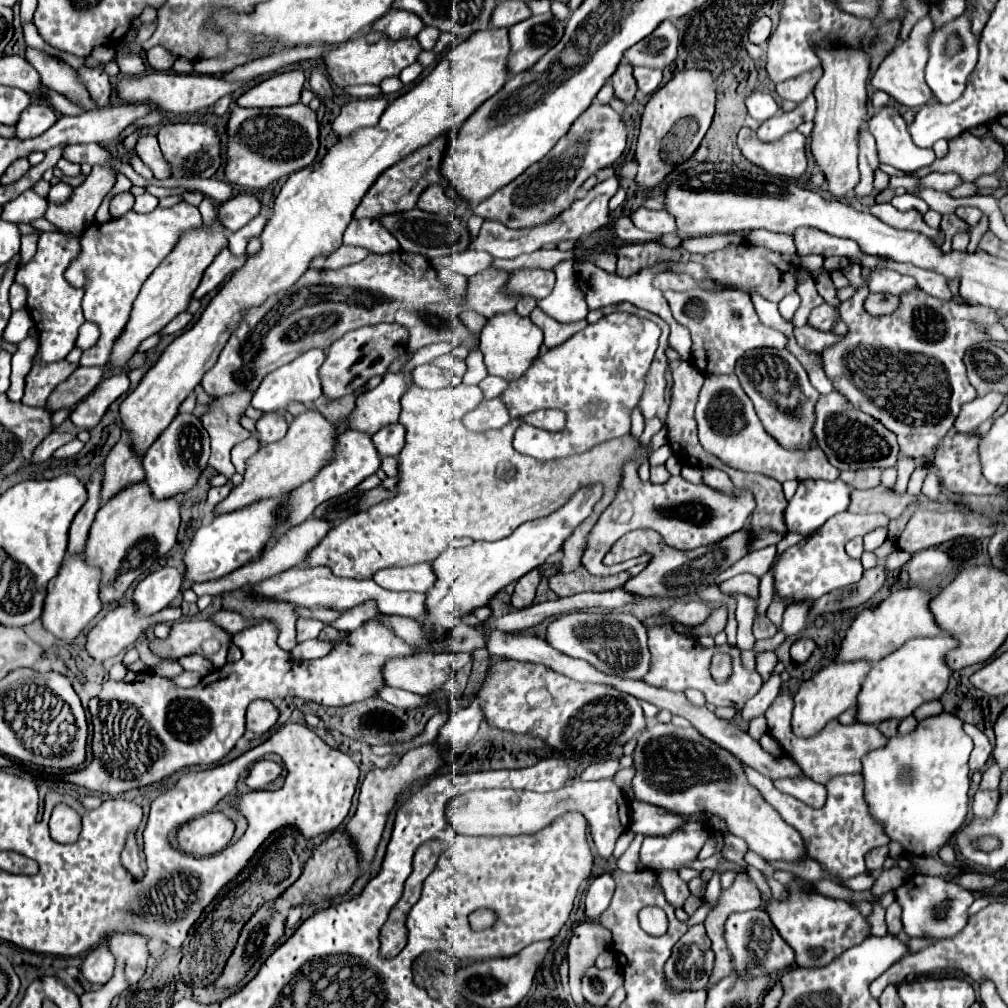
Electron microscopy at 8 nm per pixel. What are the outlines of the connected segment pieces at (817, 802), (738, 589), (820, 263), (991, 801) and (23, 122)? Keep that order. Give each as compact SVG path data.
M802 776L802 778L780 778L780 780L774 782L774 786L780 792L790 794L790 796L802 800L804 804L808 804L812 808L822 808L824 802L826 802L826 786L816 784L808 776Z
M738 574L738 576L722 582L720 590L724 594L746 594L754 602L758 602L758 584L760 584L758 576L754 576L754 574Z
M798 256L798 260L800 260L800 266L808 272L824 268L824 258L822 256Z
M978 790L978 792L974 794L972 812L974 812L976 818L994 816L998 802L1000 802L1000 792L998 792L998 790Z
M34 102L34 104L30 104L30 106L22 112L22 116L20 116L18 124L16 124L16 138L26 140L26 138L40 136L40 134L46 132L54 122L56 122L54 110L52 110L48 104Z

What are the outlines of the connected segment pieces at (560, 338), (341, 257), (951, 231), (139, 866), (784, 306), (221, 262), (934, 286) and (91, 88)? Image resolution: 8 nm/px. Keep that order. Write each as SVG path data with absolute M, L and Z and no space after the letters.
M534 308L534 310L532 310L530 320L532 320L534 324L537 324L537 326L543 331L543 343L548 348L559 346L576 332L583 330L588 325L586 319L578 320L578 322L569 324L556 322L556 320L552 320L548 314L544 314L540 308Z
M340 246L336 252L314 260L310 264L310 268L320 268L320 270L324 270L324 268L340 268L340 266L348 266L348 264L360 262L364 256L368 256L368 250L364 250L364 248Z
M948 214L948 216L942 216L942 224L940 224L940 230L944 232L946 240L942 245L941 250L943 253L951 251L951 240L954 234L958 232L968 232L968 224L964 220L960 220L956 214Z
M134 832L128 834L126 838L126 846L122 850L122 866L138 880L144 876L144 864L142 864L142 858L138 854L138 844L136 844L136 836Z
M794 292L794 294L788 294L788 296L784 296L782 302L780 302L780 314L782 314L786 320L792 320L794 312L798 310L798 306L800 306L800 296L798 296L796 292Z
M224 248L224 250L214 258L214 262L206 268L206 274L204 274L202 282L200 282L200 286L196 288L196 292L194 292L194 298L202 298L202 296L208 294L210 290L214 290L228 274L236 272L238 268L242 268L244 262L246 262L246 258L248 258L246 254L244 254L244 256L232 256L230 248Z
M892 262L890 268L896 270L896 272L900 272L900 274L908 274L908 276L916 278L918 286L926 294L930 294L934 298L940 298L940 300L952 300L954 298L954 294L948 288L948 280L944 280L944 276L940 276L938 272L920 270L916 266L912 266L912 264L900 264L900 262Z
M84 66L84 68L78 70L78 76L82 78L90 96L98 102L98 108L110 106L110 90L112 88L110 88L110 82L108 82L108 74L102 68Z

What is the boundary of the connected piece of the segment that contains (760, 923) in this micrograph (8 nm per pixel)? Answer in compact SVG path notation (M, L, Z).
M762 906L752 912L734 912L724 924L724 940L732 954L734 970L738 976L764 976L764 972L776 974L794 964L794 950L780 938Z

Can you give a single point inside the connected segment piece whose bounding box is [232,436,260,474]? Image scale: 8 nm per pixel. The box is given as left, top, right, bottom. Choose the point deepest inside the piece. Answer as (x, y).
(241, 452)

